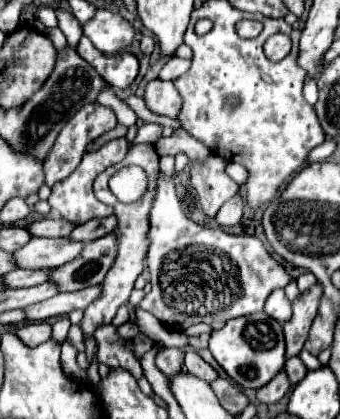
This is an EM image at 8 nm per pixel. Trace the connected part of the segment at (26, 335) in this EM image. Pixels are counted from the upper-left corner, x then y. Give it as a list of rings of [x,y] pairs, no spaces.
[[[40,321],[40,323],[26,323],[24,327],[16,329],[18,339],[28,345],[28,347],[38,347],[40,343],[52,339],[52,325],[50,321]]]

